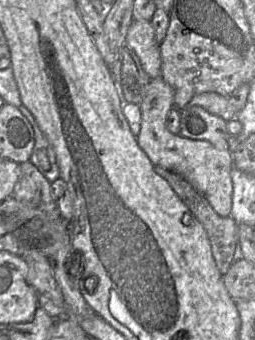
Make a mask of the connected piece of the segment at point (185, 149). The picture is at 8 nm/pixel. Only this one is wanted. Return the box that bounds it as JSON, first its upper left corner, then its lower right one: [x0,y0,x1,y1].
[136,76,234,216]

